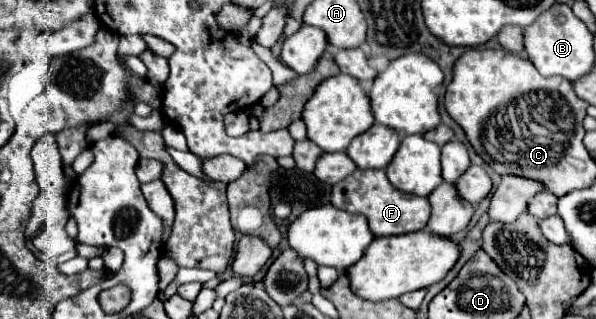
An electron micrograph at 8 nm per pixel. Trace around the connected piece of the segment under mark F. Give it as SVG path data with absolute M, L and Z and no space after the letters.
M356 169L350 177L336 183L330 191L330 203L342 211L364 215L368 219L368 227L374 237L402 235L420 231L426 227L430 217L430 203L426 197L414 197L410 193L398 193L388 181L384 169Z

